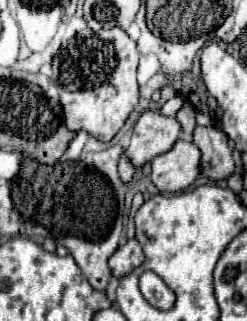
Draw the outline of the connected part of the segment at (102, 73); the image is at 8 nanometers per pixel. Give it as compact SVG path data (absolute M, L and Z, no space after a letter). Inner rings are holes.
M89 28L75 34L75 40L61 48L55 84L69 130L91 132L97 140L109 142L121 130L139 100L137 86L139 52L135 42L121 28L93 32Z

